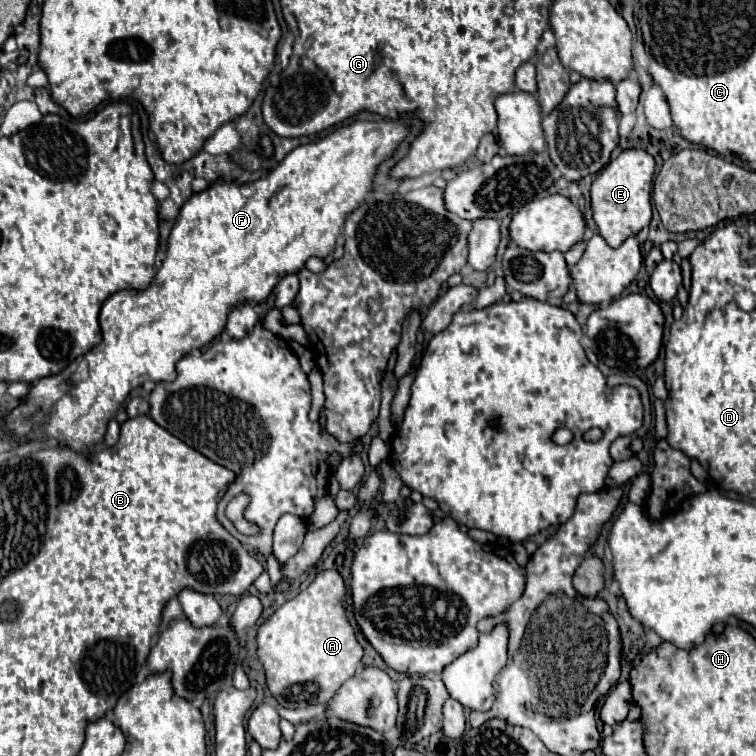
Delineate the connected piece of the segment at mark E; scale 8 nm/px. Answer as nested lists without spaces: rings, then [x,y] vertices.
[[[625,150],[611,160],[591,184],[591,210],[599,234],[611,248],[617,248],[625,238],[649,226],[651,220],[651,188],[655,160],[645,150]]]

